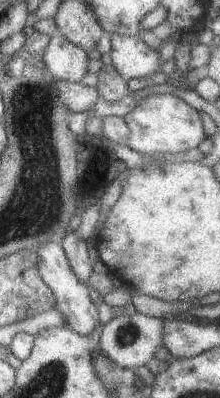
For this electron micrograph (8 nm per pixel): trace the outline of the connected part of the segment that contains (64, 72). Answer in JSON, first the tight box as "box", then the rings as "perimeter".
{"box":[41,33,89,83],"perimeter":[[[61,33],[51,37],[41,56],[47,74],[55,80],[81,83],[89,73],[86,49],[69,42]]]}

